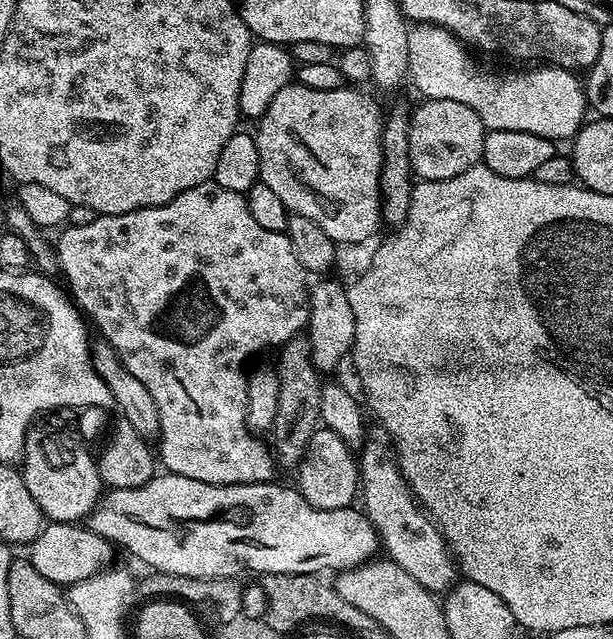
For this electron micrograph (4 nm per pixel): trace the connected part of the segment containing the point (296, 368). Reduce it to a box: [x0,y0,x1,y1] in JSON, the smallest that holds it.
[274,334,322,469]

